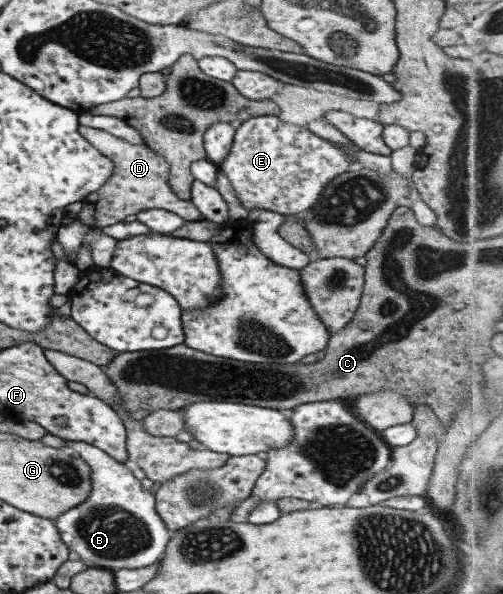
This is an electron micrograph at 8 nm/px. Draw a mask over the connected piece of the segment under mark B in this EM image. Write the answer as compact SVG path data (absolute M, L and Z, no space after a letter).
M68 440L64 441L64 446L67 451L77 452L78 456L88 464L92 487L89 488L88 497L82 503L66 510L54 520L54 527L61 542L75 552L80 557L80 561L84 564L90 562L92 567L115 571L147 567L159 562L172 532L165 530L163 522L156 515L155 495L140 486L139 480L124 466L124 463L114 460L99 448Z

